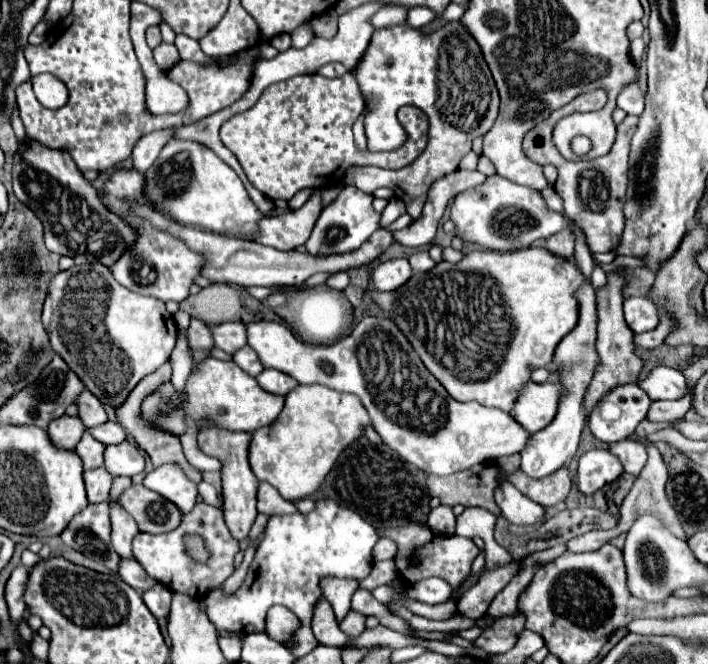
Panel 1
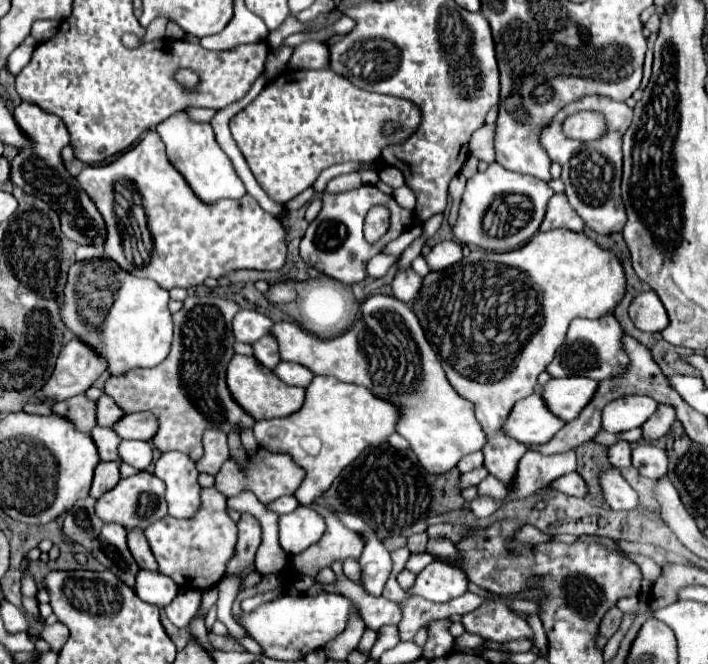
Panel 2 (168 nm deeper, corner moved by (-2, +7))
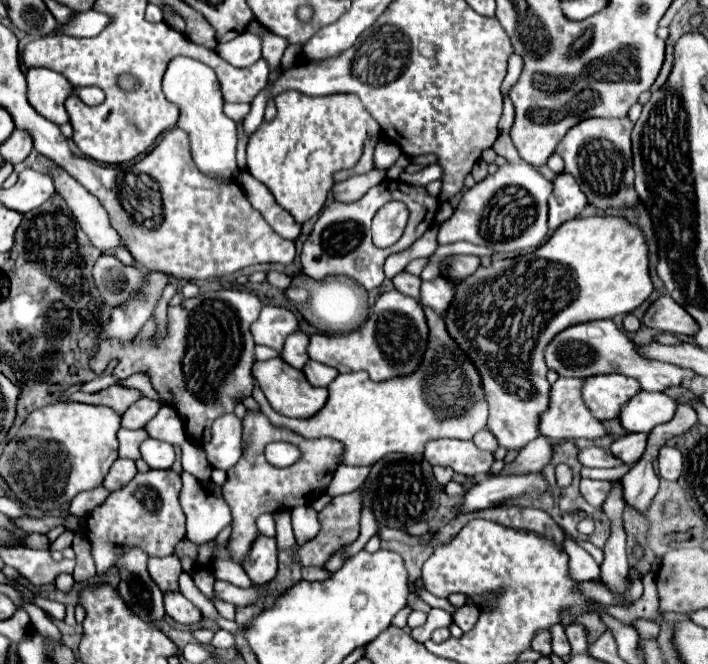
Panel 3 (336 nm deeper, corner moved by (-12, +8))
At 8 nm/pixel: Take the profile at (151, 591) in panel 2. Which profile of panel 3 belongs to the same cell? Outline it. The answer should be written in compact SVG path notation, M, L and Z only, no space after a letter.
M166 592L164 594L164 606L166 606L166 614L170 618L174 618L178 624L194 626L202 620L202 612L188 598L184 598L178 592Z

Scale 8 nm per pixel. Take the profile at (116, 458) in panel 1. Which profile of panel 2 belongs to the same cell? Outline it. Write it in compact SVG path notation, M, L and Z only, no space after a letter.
M122 441L118 445L118 457L136 469L146 469L152 463L152 447L148 441Z

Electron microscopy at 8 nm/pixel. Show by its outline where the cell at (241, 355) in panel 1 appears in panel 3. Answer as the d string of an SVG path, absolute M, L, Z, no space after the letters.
M294 332L288 336L288 342L284 344L284 352L280 354L288 364L294 368L304 368L304 364L310 360L306 348L308 348L308 336L304 332Z

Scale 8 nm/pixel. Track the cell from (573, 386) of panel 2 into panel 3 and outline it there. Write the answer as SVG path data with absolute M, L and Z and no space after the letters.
M624 374L592 376L584 384L584 402L598 420L616 418L622 406L640 392L640 382Z

